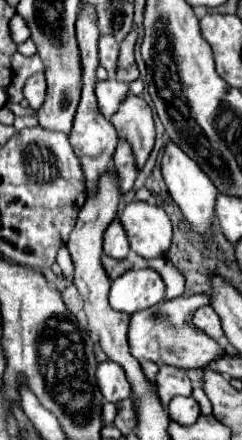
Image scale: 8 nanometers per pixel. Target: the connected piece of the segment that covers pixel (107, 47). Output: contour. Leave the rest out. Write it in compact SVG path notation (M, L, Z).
M101 36L99 38L99 62L109 72L109 78L115 78L117 56L119 56L119 44L117 44L117 40L113 40L113 36Z

